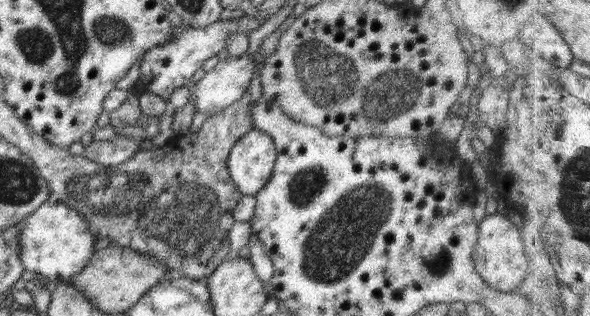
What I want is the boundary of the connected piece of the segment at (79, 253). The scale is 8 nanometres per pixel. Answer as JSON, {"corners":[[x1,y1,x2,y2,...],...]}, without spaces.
{"corners":[[45,202,20,223,19,255,25,270,36,272,50,282,70,282,91,261,95,236,88,221,64,203]]}

